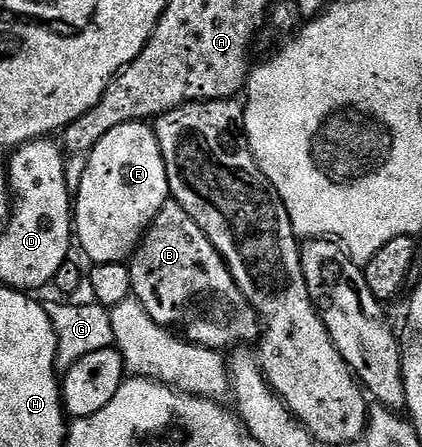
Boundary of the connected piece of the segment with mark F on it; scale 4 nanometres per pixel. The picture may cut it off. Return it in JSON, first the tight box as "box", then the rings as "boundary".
{"box":[74,122,170,264],"boundary":[[[147,122],[118,125],[118,129],[110,129],[110,133],[106,133],[106,137],[102,137],[102,141],[98,141],[98,145],[94,145],[94,149],[87,152],[87,159],[88,164],[85,165],[84,172],[80,175],[80,188],[75,188],[74,191],[74,235],[78,240],[79,250],[81,247],[92,258],[91,262],[93,264],[122,263],[131,260],[132,253],[139,247],[140,240],[144,238],[148,226],[152,224],[156,214],[164,208],[166,201],[170,198],[168,178],[166,177],[166,161],[162,157],[162,149],[158,145],[155,130]]]}

